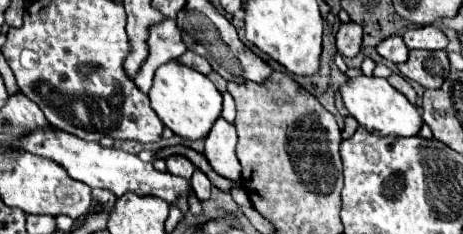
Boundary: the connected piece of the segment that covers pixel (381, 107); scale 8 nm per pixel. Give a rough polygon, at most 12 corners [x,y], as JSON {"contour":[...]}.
{"contour":[[387,79],[341,85],[349,115],[371,133],[417,135],[417,107]]}

